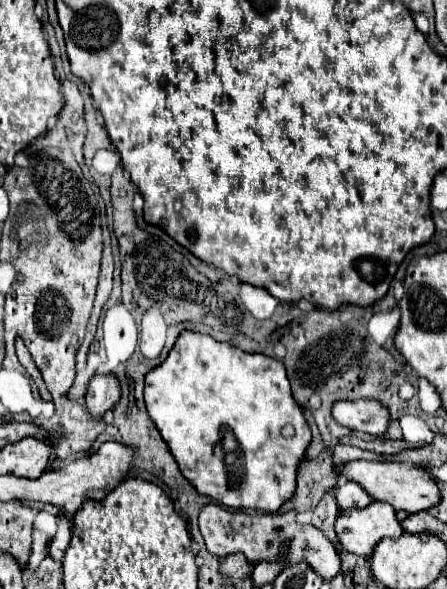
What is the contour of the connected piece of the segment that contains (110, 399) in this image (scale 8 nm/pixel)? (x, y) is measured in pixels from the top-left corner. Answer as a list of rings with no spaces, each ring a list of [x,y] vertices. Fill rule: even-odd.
[[[111,374],[95,376],[91,378],[85,394],[87,412],[95,418],[103,418],[105,412],[109,412],[119,402],[119,396],[121,396],[119,382]]]

